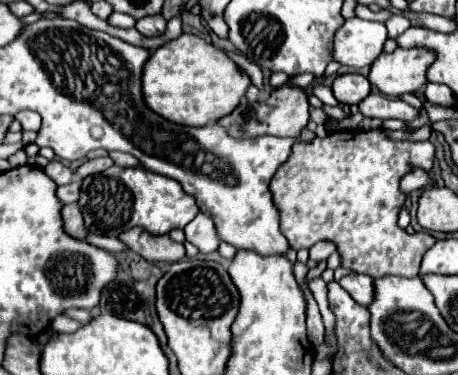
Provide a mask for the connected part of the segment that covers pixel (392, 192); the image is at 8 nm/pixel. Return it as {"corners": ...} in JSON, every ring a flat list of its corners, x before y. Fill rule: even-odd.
{"corners":[[340,130,330,132,324,140,316,138,312,144,296,144,288,164,276,172,270,184,274,204,280,208,280,230,296,250,310,248,318,240,332,240,342,254,342,266,352,272,362,272,372,278,396,274,414,278,420,272,420,262,426,250,436,239,427,232,408,234,398,226,398,210,406,200,406,194,398,188,400,176,414,166,426,172,434,162,434,146,426,142,394,142,382,130]]}

